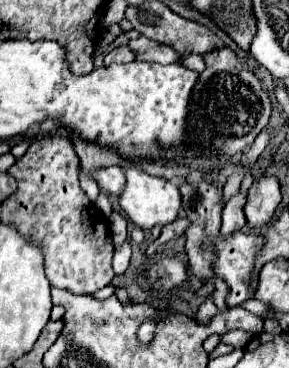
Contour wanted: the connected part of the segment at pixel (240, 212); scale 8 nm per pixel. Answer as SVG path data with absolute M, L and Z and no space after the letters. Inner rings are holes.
M238 190L238 194L234 194L224 204L224 210L222 210L222 234L224 236L228 236L232 232L238 232L246 224L244 202L246 202L246 192Z

